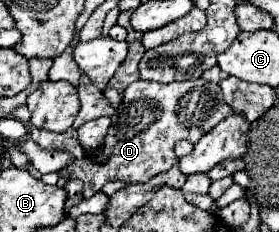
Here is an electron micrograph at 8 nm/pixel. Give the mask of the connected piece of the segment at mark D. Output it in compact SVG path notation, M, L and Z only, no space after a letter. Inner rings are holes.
M202 77L194 81L172 81L172 83L154 83L154 81L136 81L126 87L122 103L112 115L112 125L104 139L100 151L84 151L78 143L76 129L64 133L50 133L44 129L30 129L30 137L46 149L66 151L76 157L76 163L60 171L60 183L70 179L80 179L84 183L84 197L94 195L108 181L124 183L144 183L158 173L168 171L176 163L174 145L180 139L198 141L206 135L218 121L226 119L232 113L230 105L222 99L218 83L206 83Z

